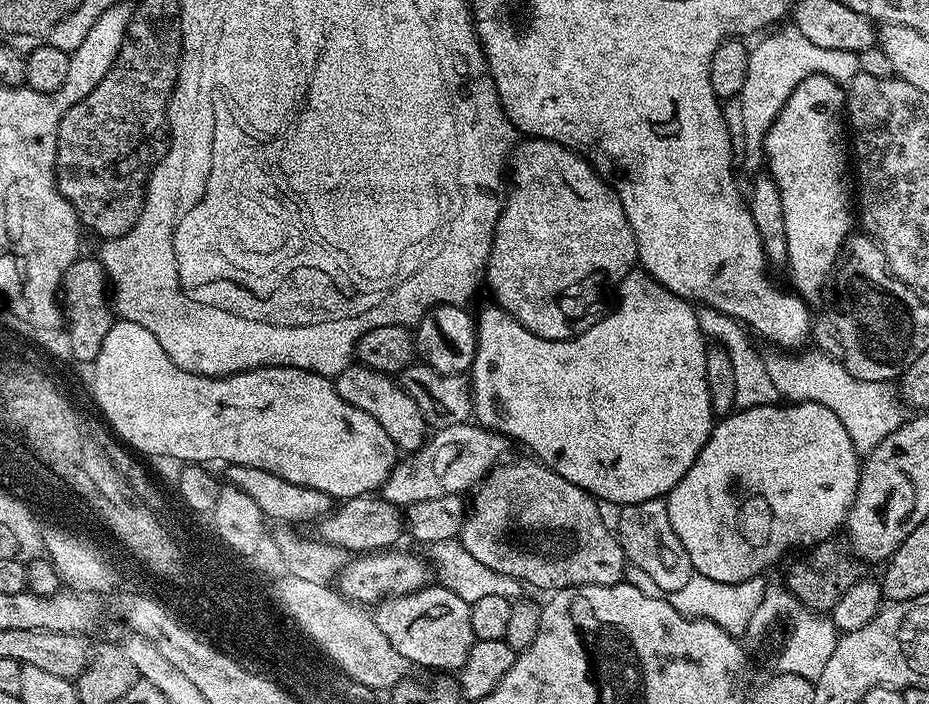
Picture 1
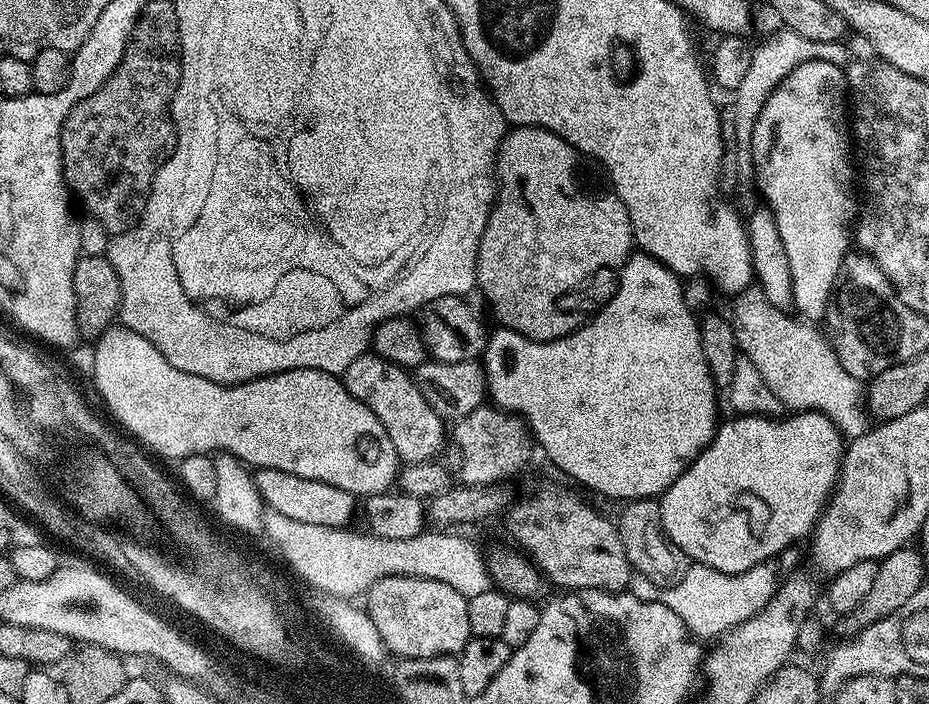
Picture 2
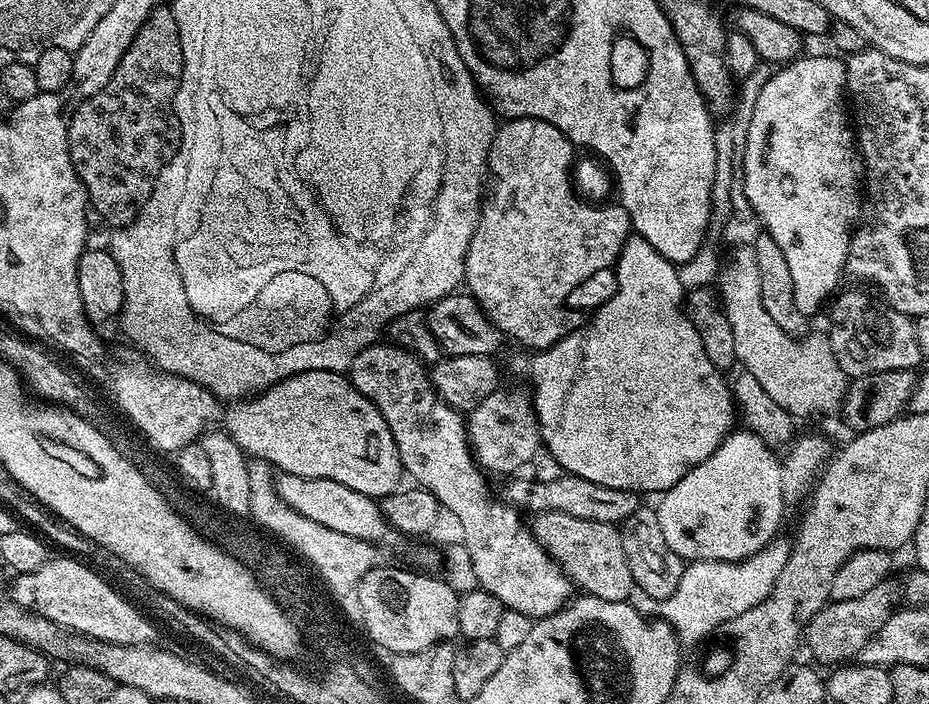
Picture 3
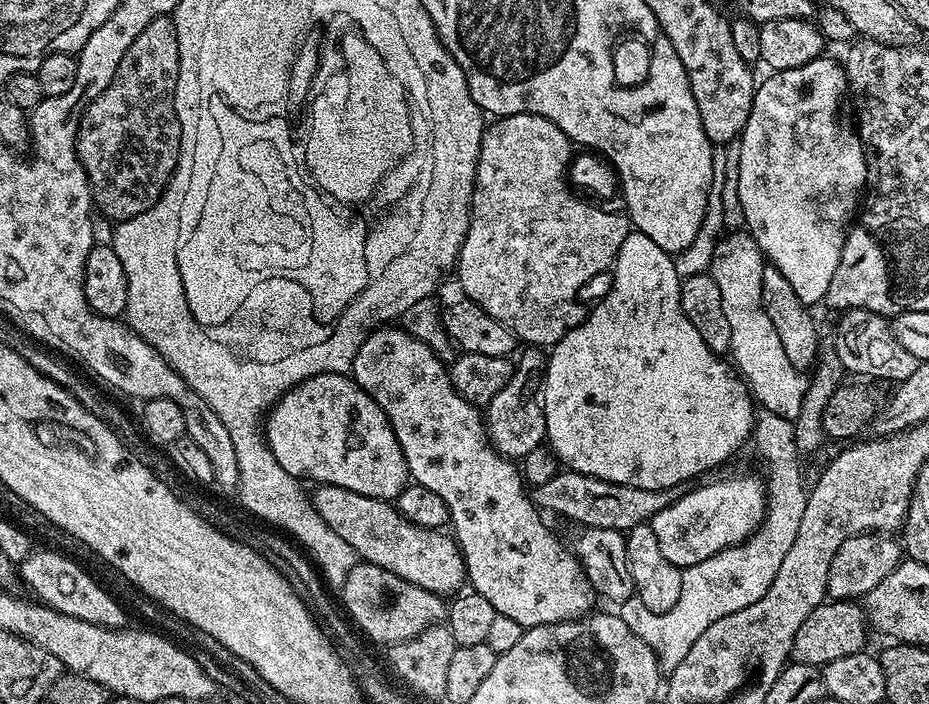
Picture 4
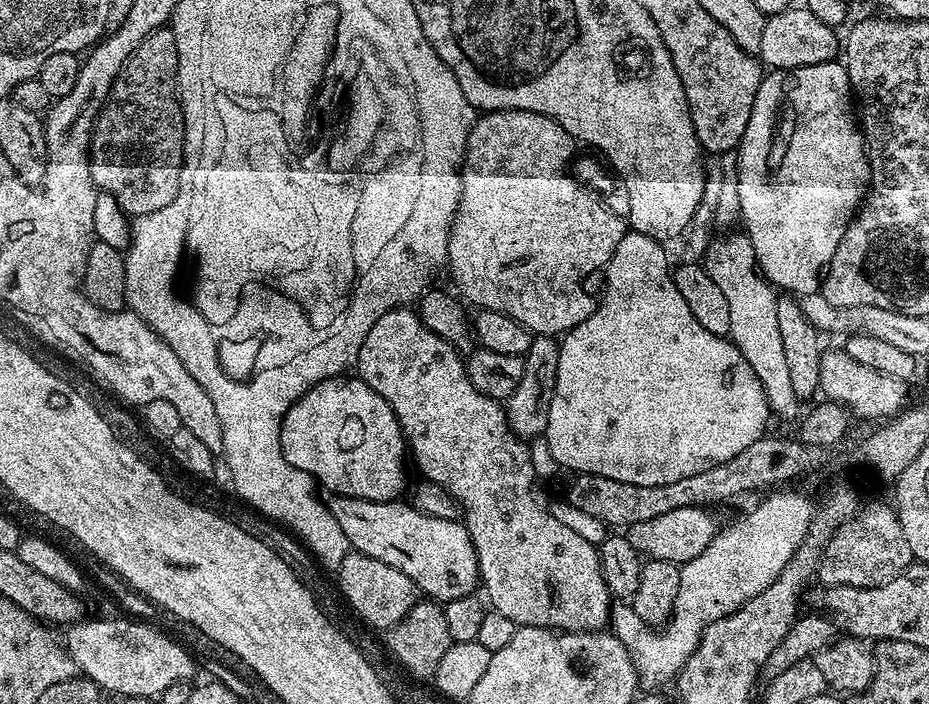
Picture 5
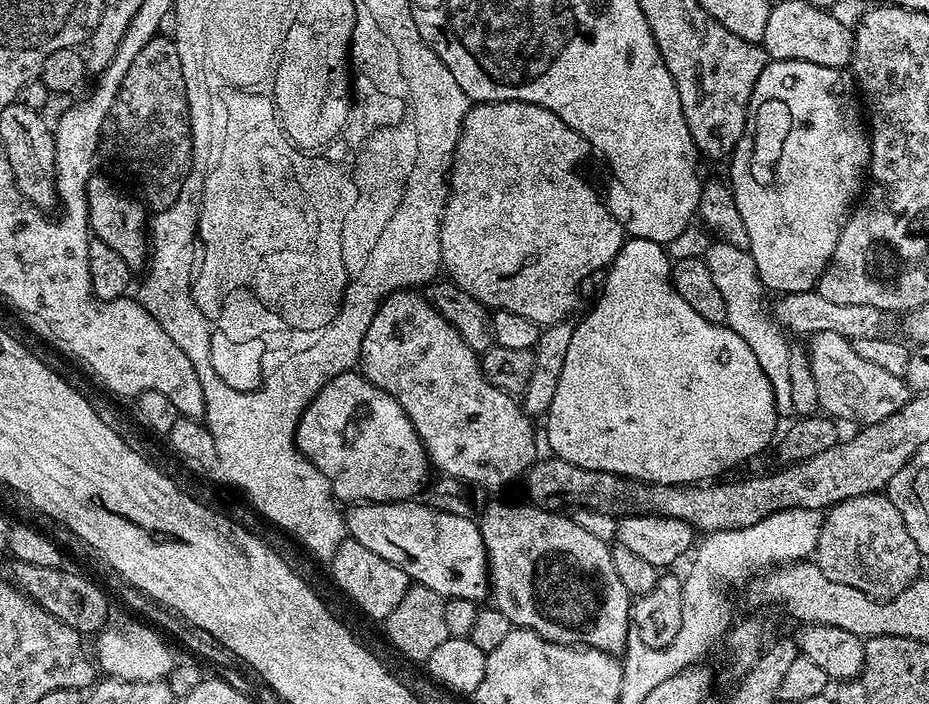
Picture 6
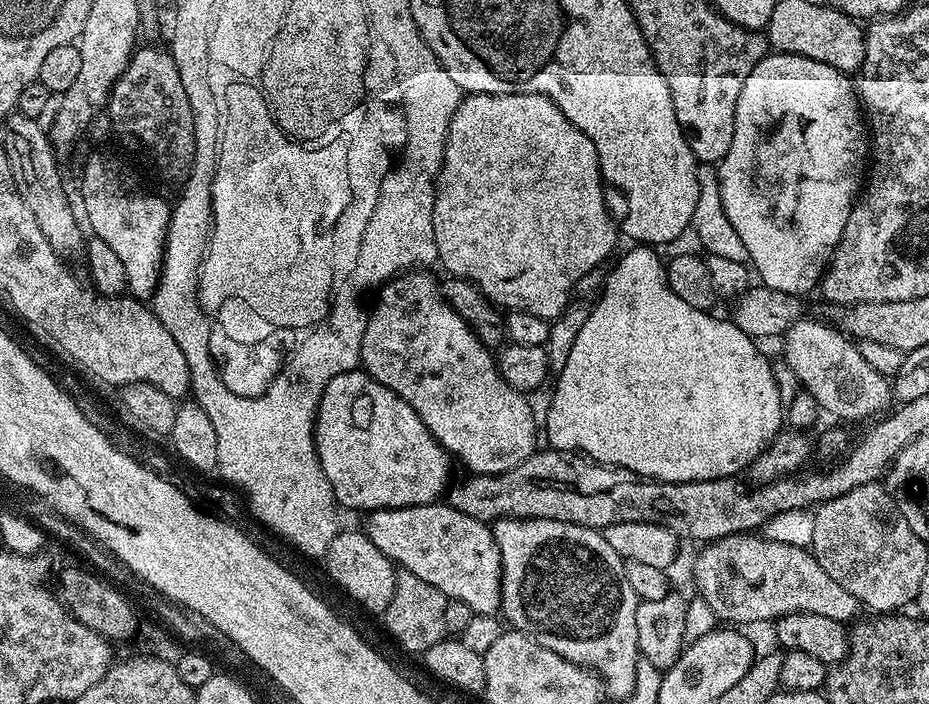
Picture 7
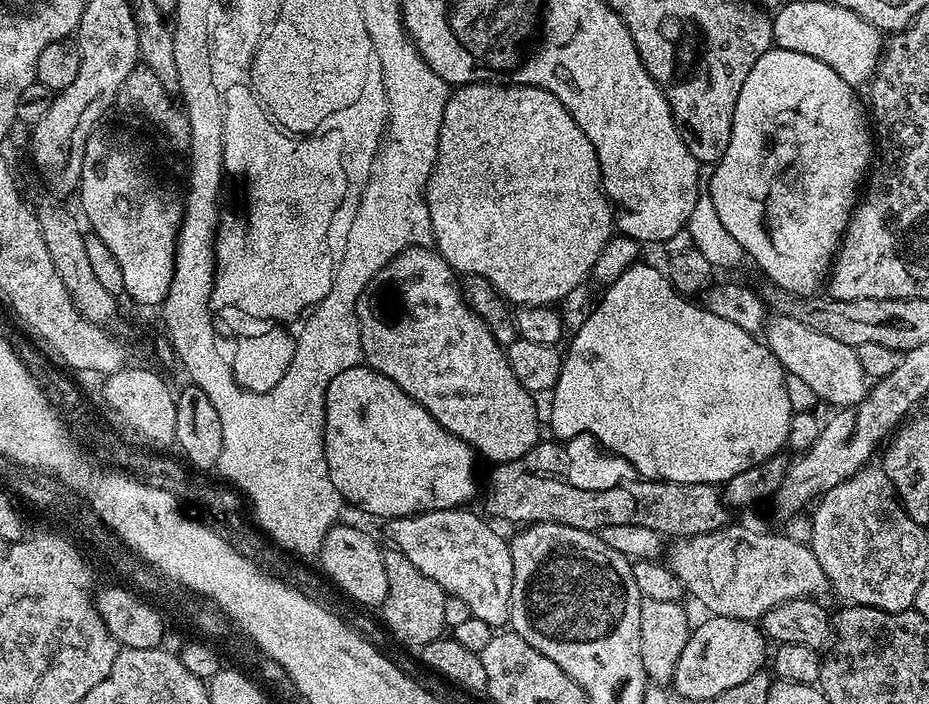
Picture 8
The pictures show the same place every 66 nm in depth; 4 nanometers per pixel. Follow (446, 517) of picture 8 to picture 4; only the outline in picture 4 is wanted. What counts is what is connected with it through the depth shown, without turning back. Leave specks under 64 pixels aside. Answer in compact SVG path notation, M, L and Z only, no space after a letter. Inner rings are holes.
M321 484L315 490L317 492L313 491L310 496L314 510L322 514L322 522L326 522L338 538L350 542L361 561L382 566L436 596L448 598L465 587L464 555L447 531L412 524L396 509L395 503L354 494L354 490L342 486Z

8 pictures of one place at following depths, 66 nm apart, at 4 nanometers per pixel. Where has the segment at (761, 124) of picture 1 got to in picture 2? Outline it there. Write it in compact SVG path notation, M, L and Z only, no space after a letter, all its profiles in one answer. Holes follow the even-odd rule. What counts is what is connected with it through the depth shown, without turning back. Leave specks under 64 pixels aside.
M789 30L779 31L774 33L765 44L755 45L749 70L742 78L741 84L734 89L733 96L736 97L731 97L730 100L735 111L735 137L737 139L732 148L737 159L737 187L734 200L737 200L735 200L737 209L744 214L753 212L758 206L758 196L753 188L755 172L753 170L752 131L754 122L758 122L758 114L762 114L762 106L766 106L766 98L770 98L773 90L800 64L811 60L821 60L844 66L850 60L847 47L843 43L814 42Z

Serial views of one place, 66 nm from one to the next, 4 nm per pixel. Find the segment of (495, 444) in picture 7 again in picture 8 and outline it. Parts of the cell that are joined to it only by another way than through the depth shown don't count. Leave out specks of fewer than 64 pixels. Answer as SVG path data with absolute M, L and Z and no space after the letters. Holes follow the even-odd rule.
M435 247L407 248L393 258L360 295L356 313L364 351L363 363L402 386L407 396L419 402L443 428L466 441L483 459L485 456L492 460L493 465L504 464L522 458L522 454L541 443L537 397L514 378L507 351L464 299L457 272Z

